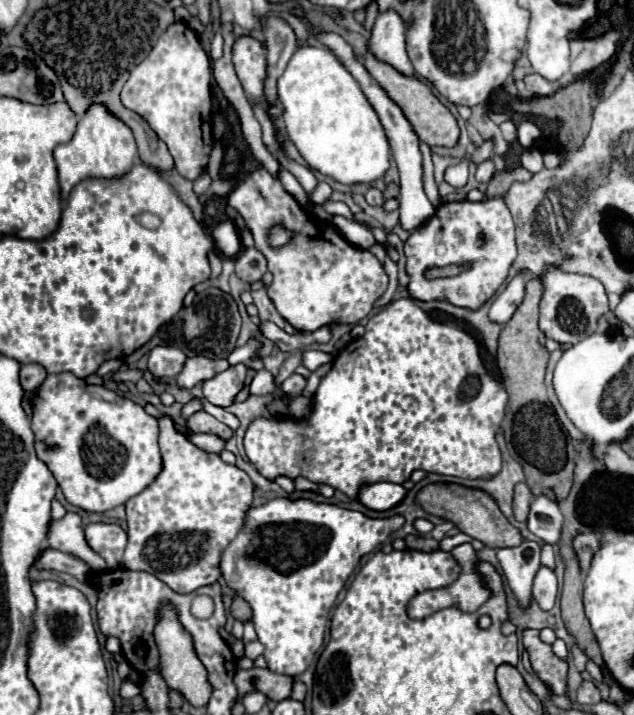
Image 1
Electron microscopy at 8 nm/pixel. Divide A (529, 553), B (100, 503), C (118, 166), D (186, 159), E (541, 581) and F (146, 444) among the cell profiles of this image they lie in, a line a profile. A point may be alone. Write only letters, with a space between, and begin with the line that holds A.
A
B F
C
D
E

